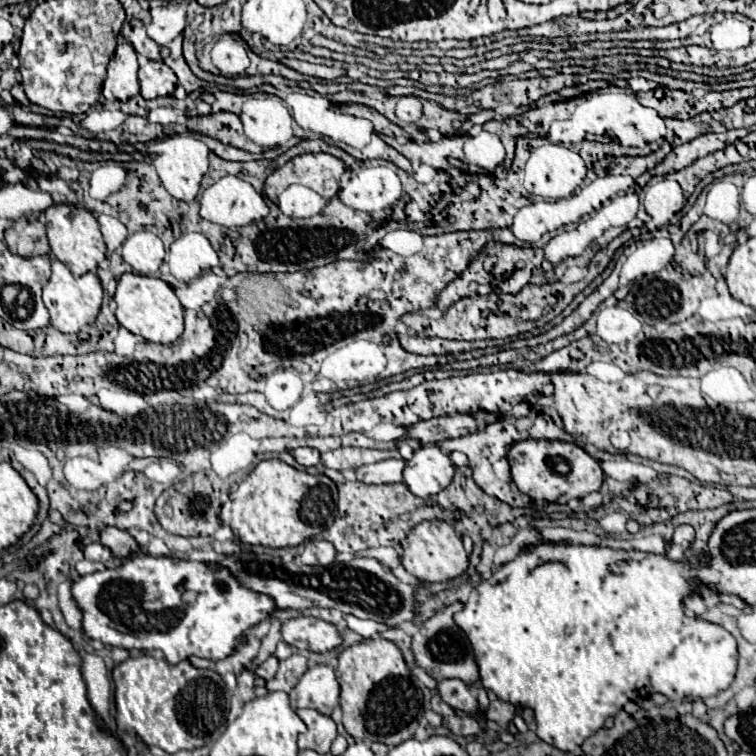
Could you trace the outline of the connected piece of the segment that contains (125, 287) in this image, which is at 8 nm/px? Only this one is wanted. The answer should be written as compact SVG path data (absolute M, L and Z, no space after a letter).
M124 273L118 279L114 301L118 305L116 307L118 323L126 327L130 333L144 337L146 341L164 343L164 345L174 343L184 331L184 307L180 305L172 287L164 283L162 279L136 275L136 273Z

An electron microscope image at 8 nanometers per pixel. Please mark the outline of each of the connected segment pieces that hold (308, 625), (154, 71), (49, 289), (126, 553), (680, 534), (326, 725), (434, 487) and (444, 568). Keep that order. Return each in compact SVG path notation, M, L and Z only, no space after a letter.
M294 617L282 625L282 637L288 645L300 651L326 653L342 645L342 635L336 625L316 617Z
M138 55L138 63L140 63L138 79L142 85L144 99L172 95L172 91L176 89L176 75L166 63L152 61L152 59L146 59L142 55Z
M52 259L52 277L42 289L42 299L46 309L50 311L50 325L62 333L78 333L82 327L94 323L100 305L102 305L102 285L94 273L86 273L82 277L74 277L70 269Z
M106 527L100 533L100 543L106 545L118 559L126 559L138 551L138 543L134 541L134 537L118 527Z
M678 525L672 537L672 543L682 543L682 541L692 541L694 539L694 529L690 525Z
M298 709L298 715L308 727L308 731L298 737L298 747L314 749L318 753L330 751L330 745L338 735L336 723L332 721L332 717L322 715L316 709Z
M438 445L418 447L404 467L404 483L416 497L436 495L450 485L454 463Z
M440 519L422 521L408 533L408 547L402 553L404 569L414 575L418 581L448 581L462 575L468 567L468 555L464 551L462 539L456 535L452 525Z

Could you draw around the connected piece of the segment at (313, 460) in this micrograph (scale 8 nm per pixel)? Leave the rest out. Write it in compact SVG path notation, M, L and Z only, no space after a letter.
M296 447L290 453L304 467L310 467L310 465L318 465L320 463L320 453L316 449L312 449L312 447Z

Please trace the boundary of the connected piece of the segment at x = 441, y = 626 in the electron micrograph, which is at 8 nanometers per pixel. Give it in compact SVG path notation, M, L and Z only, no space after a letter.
M454 603L454 605L438 611L434 617L424 621L420 625L420 629L412 635L412 653L414 653L416 667L424 669L436 681L456 677L456 679L462 679L464 683L472 683L478 679L478 667L474 663L472 647L470 647L466 635L462 635L460 627L452 619L452 615L460 609L462 609L462 603Z

